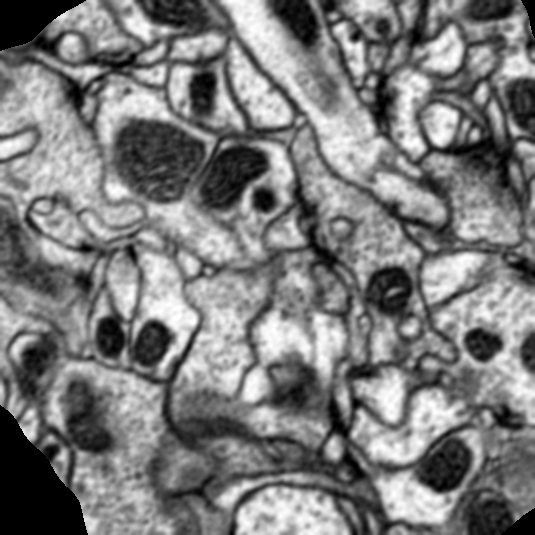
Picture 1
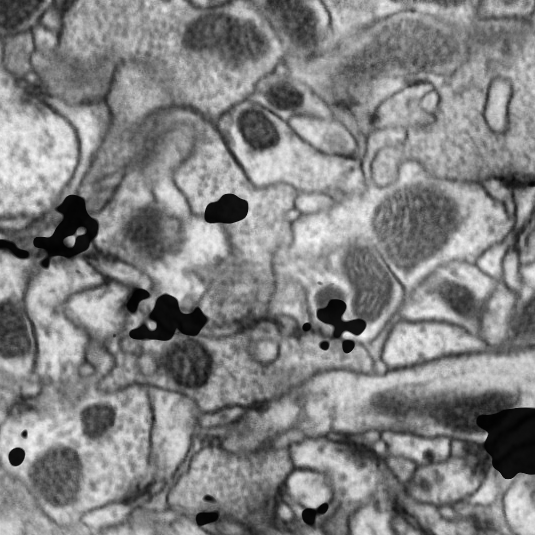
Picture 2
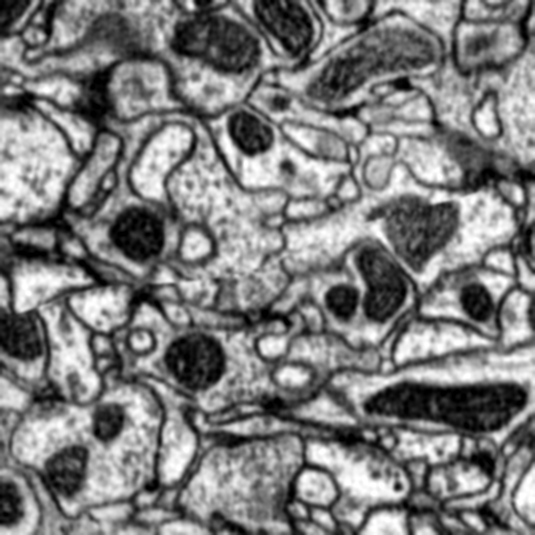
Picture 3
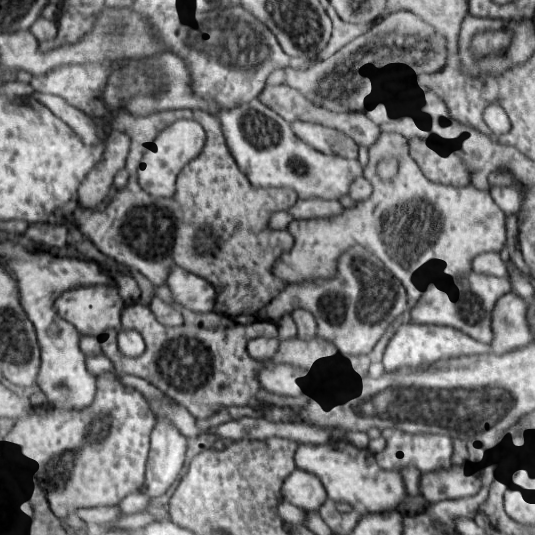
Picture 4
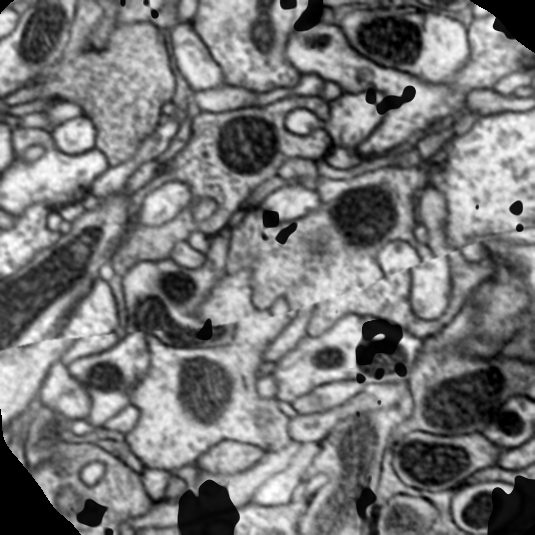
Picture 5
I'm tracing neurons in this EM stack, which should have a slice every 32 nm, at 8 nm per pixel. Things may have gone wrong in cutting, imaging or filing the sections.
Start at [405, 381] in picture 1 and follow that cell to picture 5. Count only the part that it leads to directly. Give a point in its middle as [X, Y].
[353, 116]

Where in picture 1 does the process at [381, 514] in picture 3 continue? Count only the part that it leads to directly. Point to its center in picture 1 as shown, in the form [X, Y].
[444, 54]

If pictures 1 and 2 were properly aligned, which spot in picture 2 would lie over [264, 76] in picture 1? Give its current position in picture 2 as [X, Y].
[437, 357]

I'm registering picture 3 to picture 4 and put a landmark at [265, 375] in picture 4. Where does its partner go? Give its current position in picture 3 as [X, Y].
[275, 372]

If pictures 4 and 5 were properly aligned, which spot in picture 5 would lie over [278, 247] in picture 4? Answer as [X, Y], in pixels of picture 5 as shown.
[261, 293]

